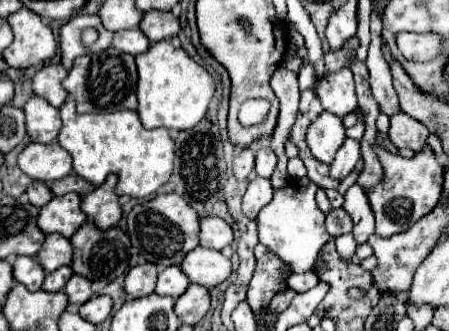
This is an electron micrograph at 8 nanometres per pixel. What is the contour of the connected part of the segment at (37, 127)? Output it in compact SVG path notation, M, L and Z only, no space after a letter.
M31 97L25 107L25 123L31 141L51 143L59 135L59 109L55 109L43 97Z

